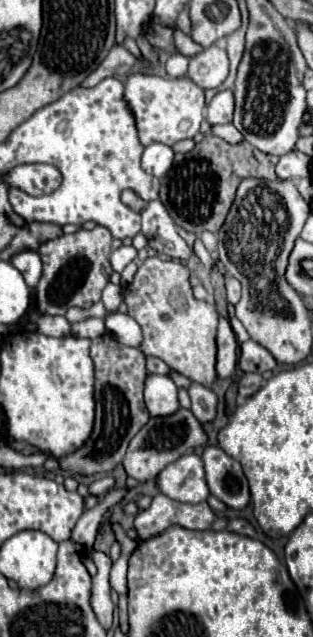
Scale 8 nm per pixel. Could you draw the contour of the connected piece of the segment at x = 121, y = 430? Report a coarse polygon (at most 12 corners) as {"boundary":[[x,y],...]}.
{"boundary":[[92,340],[94,430],[60,460],[96,474],[124,460],[150,418],[142,350]]}

